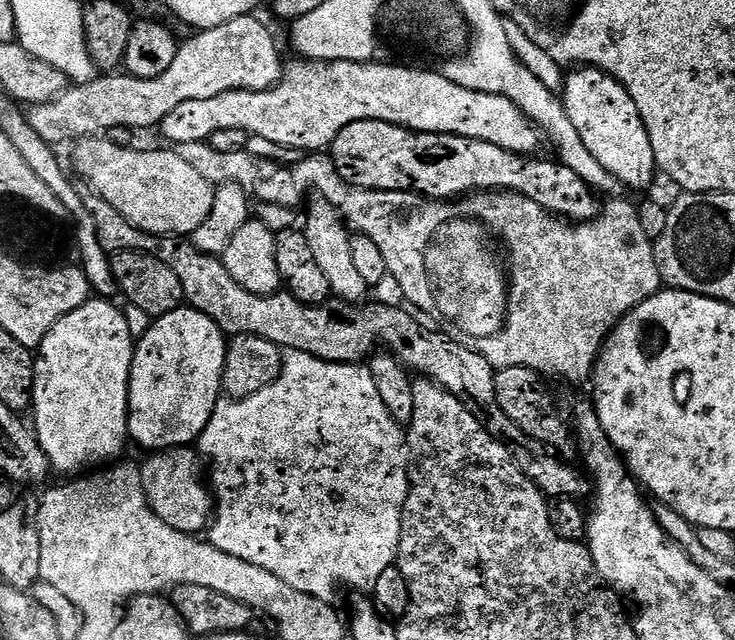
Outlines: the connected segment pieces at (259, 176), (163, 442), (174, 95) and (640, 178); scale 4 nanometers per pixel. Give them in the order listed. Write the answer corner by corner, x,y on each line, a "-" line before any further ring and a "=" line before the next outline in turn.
203,140
202,142
182,142
181,144
175,145
174,150
178,154
178,158
182,158
188,165
194,166
194,170
198,170
198,174
202,174
202,178
206,178
206,182
210,182
214,186
219,186
221,184
237,184
238,186
242,186
242,190
248,193
249,197
256,199
257,196
264,204
277,204
280,208
296,208
300,203
303,205
305,201
313,195
313,193
311,194
312,191
316,191
315,195
317,197
329,200
329,202
340,211
340,219
348,225
353,233
370,238
378,246
378,250
382,250
382,255
386,257
388,275
394,281
397,289
401,288
401,286
406,286
408,290
412,288
412,270
408,270
408,274
406,274
406,260
408,260
408,258
406,258
406,252
410,252
410,238
416,238
416,236
408,236
408,244
406,244
406,224
408,224
408,228
412,226
412,230
420,230
420,238
424,236
424,238
428,238
428,240
434,240
434,236
439,229
451,227
452,223
457,222
457,220
469,219
479,222
493,237
496,235
497,238
504,243
505,248
508,250
508,256
512,262
512,268
510,264
510,281
508,286
508,319
504,327
501,328
500,333
491,336
488,341
483,341
481,345
478,346
478,352
491,362
493,368
497,370
502,368
533,368
538,374
549,372
550,375
561,376
562,379
569,380
572,384
580,384
587,376
589,379
589,377
593,375
596,367
596,357
600,355
600,349
604,347
604,341
607,340
608,335
612,333
612,329
616,327
617,323
623,320
626,313
634,311
643,300
656,295
662,288
662,281
658,274
658,266
656,265
656,249
655,247
648,246
648,249
646,249
645,252
640,252
642,237
640,234
640,227
638,226
638,207
635,203
631,204
629,201
630,199
628,198
609,199
606,203
608,205
606,205
605,208
603,205
600,214
597,214
593,220
576,223
569,222
558,216
553,216
552,213
547,212
545,208
538,206
538,202
526,198
518,192
478,192
469,194
463,198
447,201
429,200
427,196
421,195
418,195
413,199
412,192
387,192
386,190
374,190
373,188
359,188
358,186
349,184
348,181
343,180
343,178
340,177
338,170
334,166
331,155
328,154
305,155
303,158
297,159
300,161
298,161
293,168
287,168
286,165
275,164
272,160
259,160
258,157
251,156
251,151
248,150
239,152
238,154
222,153
219,150
214,150
212,143
206,140
=
181,306
165,316
157,316
151,321
151,328
144,337
137,339
132,354
132,369
130,370
130,382
128,383
128,435
133,441
136,440
144,448
152,448
153,453
192,446
199,441
200,435
206,430
210,418
216,409
216,403
222,398
223,386
223,363
226,362
228,340
226,334
206,314
202,314
196,308
=
255,15
234,18
226,26
214,26
214,30
196,32
188,41
181,43
174,54
174,62
158,78
139,80
127,74
100,74
89,84
69,86
58,98
45,104
37,104
27,109
30,126
38,132
46,143
61,146
67,140
79,142
85,138
104,134
107,128
152,128
155,129
182,102
202,102
202,98
215,98
217,94
226,94
230,90
266,90
280,80
280,48
272,37
272,32
256,20
=
577,67
567,73
562,101
587,150
614,178
618,178
628,190
651,186
652,179
658,176
658,169
650,146
650,134
646,134
646,126
642,122
642,114
638,114
638,106
634,106
634,98
630,98
615,78
597,68

